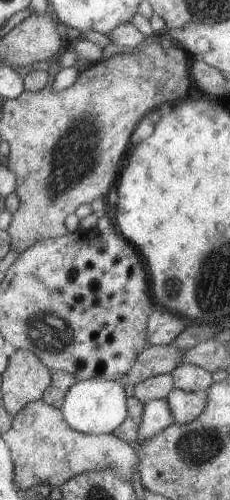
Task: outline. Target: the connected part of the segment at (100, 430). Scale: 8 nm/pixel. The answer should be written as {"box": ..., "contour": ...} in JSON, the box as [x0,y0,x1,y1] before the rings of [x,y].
{"box":[62,378,127,435],"contour":[[[91,378],[75,383],[66,392],[62,412],[69,425],[81,433],[109,435],[127,419],[127,395],[120,381]]]}

